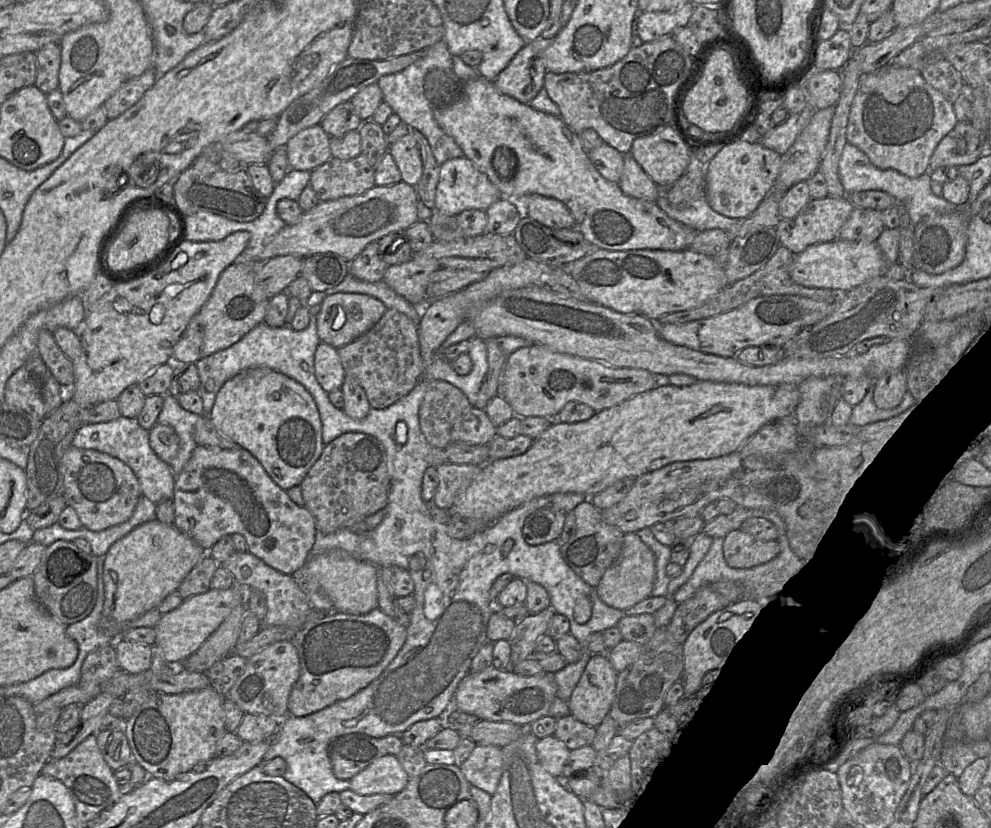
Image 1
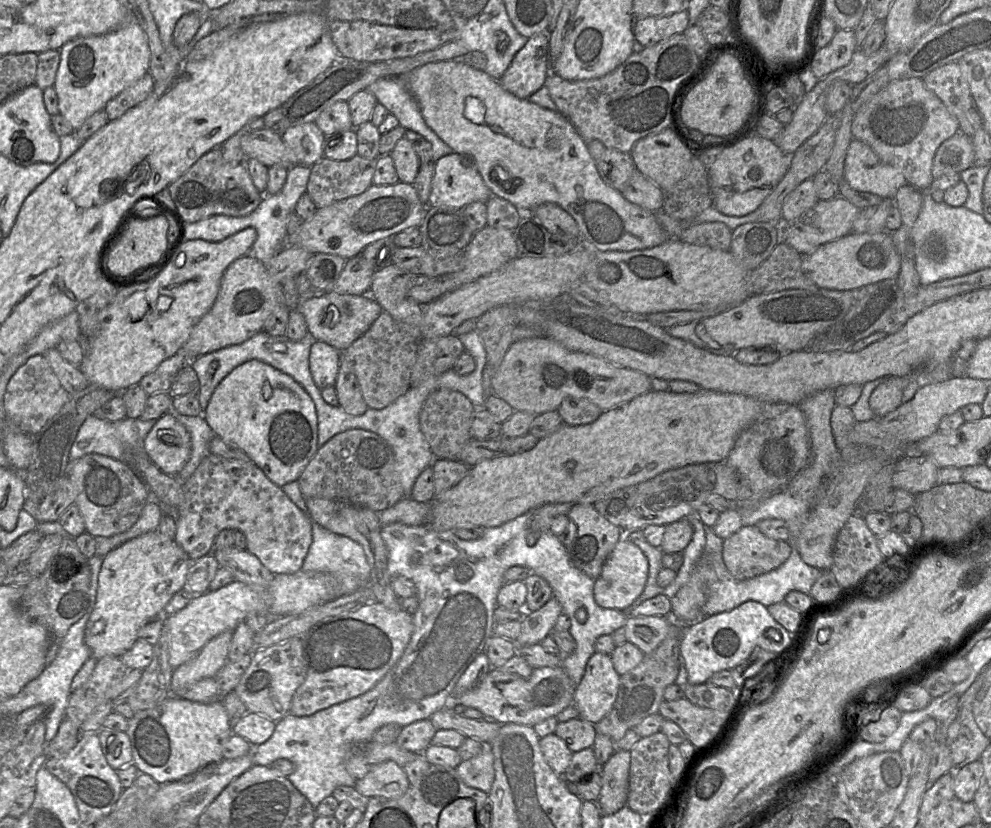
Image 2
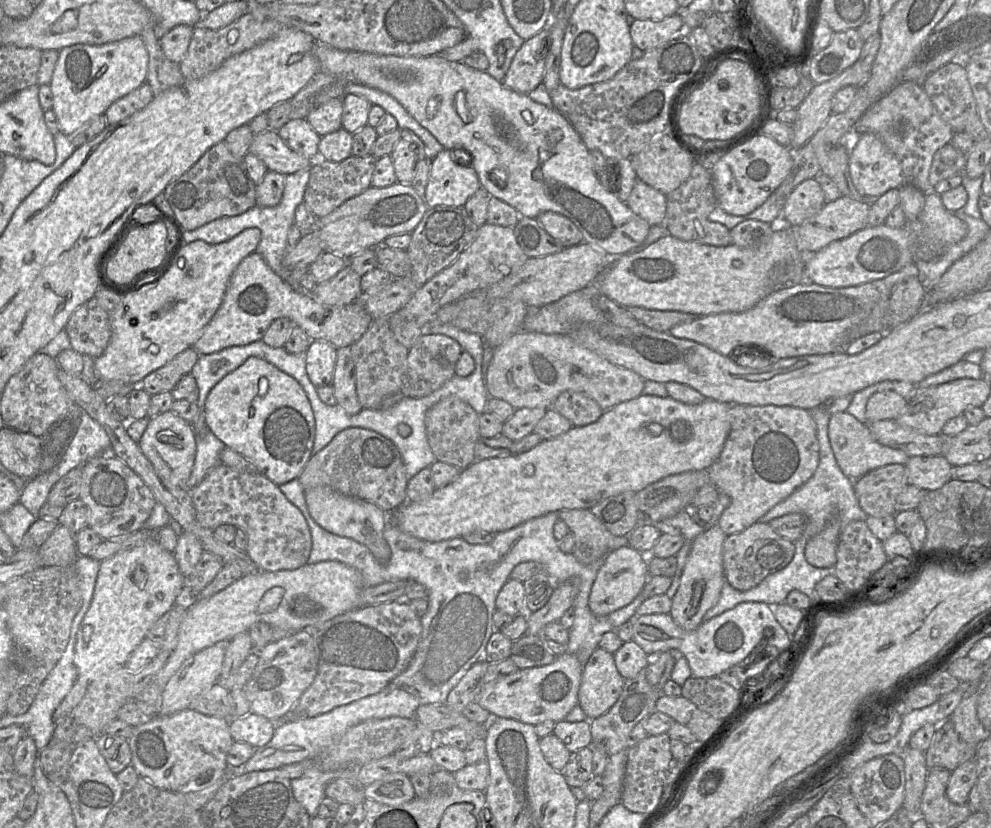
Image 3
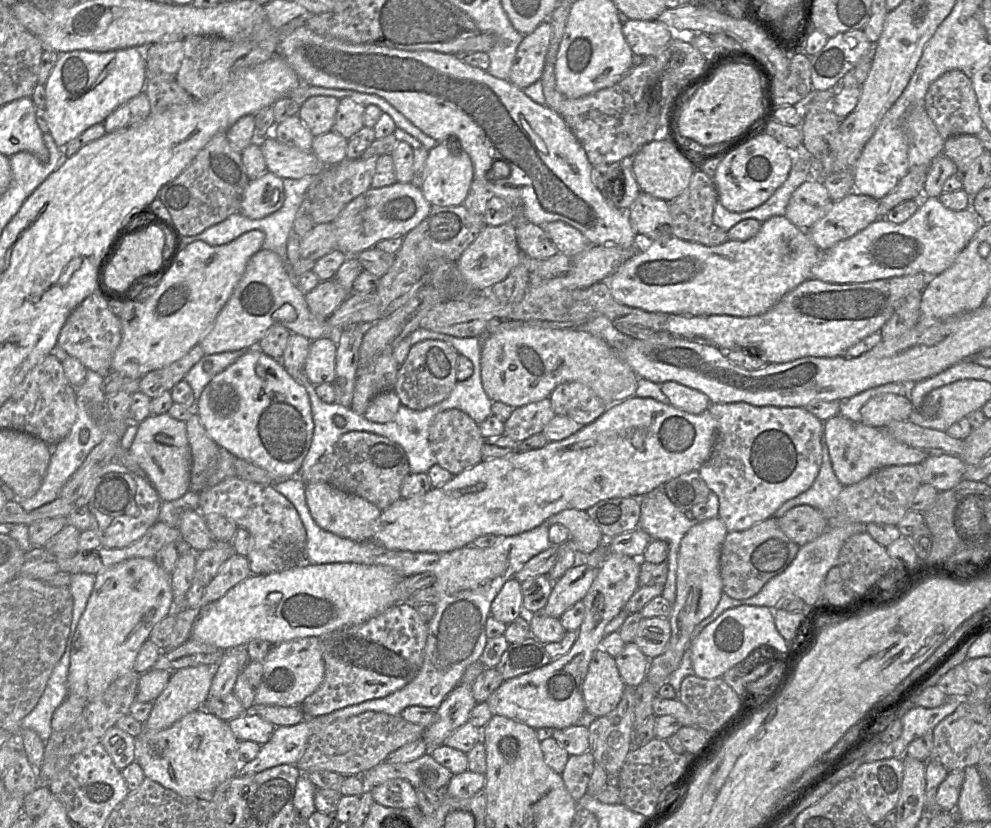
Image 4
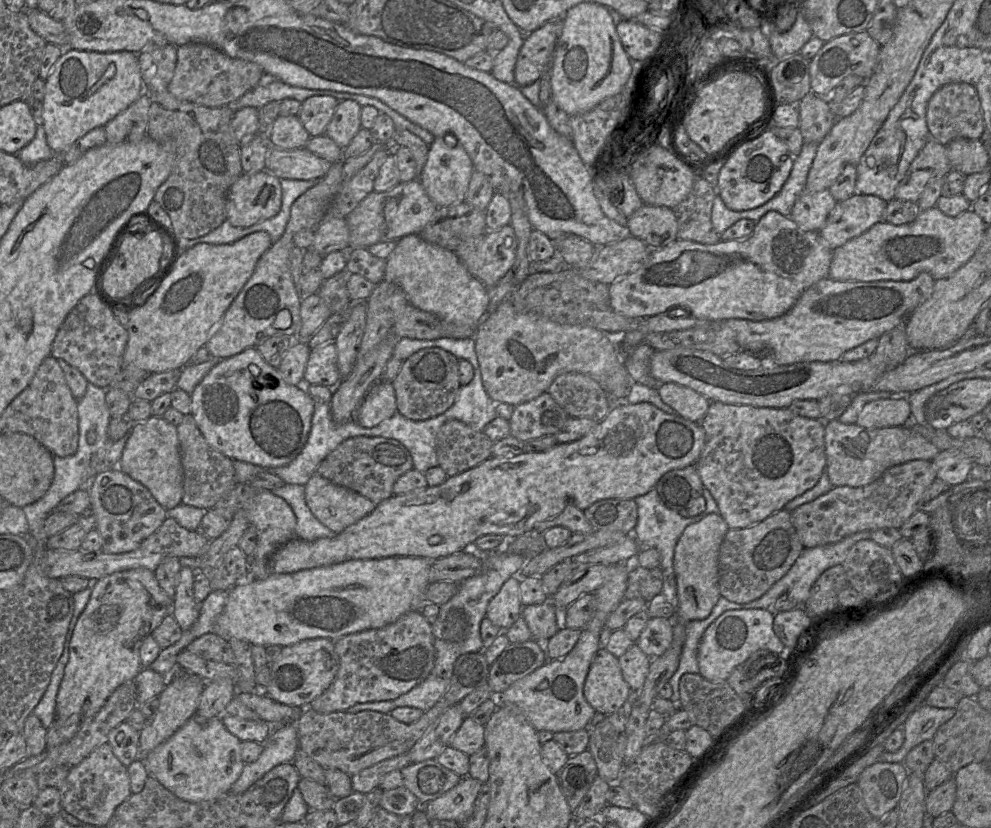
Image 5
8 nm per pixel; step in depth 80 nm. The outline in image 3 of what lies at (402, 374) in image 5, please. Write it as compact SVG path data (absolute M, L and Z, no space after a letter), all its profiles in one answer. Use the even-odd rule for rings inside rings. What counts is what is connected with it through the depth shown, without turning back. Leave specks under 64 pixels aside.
M422 335L409 349L400 394L404 397L419 399L441 388L455 375L456 364L462 352L460 344L448 336Z

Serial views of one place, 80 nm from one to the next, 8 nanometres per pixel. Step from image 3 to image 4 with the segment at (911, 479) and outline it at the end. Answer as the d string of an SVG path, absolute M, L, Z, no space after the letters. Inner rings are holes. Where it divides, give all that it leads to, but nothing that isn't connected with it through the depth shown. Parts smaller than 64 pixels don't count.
M929 455L919 465L921 482L934 486L938 491L955 487L963 479L967 464L959 455Z

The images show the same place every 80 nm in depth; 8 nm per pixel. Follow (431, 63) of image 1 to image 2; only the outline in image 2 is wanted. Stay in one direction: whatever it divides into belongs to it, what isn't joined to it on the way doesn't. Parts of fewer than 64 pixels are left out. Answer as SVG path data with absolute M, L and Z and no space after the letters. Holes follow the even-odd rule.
M386 77L378 79L365 90L371 92L389 113L399 121L406 130L412 130L423 136L431 146L431 156L436 162L453 150L443 142L425 123L419 106L409 91L402 77Z

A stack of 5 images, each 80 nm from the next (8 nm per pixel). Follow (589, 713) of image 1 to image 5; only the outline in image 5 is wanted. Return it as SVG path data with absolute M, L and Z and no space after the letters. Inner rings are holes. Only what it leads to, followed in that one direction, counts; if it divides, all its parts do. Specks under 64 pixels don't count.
M604 646L592 658L583 693L596 712L606 715L617 712L631 693L623 679L618 658Z

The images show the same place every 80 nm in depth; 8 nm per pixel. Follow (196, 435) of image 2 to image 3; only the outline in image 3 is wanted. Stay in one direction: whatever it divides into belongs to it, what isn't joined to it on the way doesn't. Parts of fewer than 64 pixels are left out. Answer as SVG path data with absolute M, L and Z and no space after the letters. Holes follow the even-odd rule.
M207 427L205 432L199 432L195 461L186 487L189 491L204 479L211 468L221 463L220 454L225 447Z

